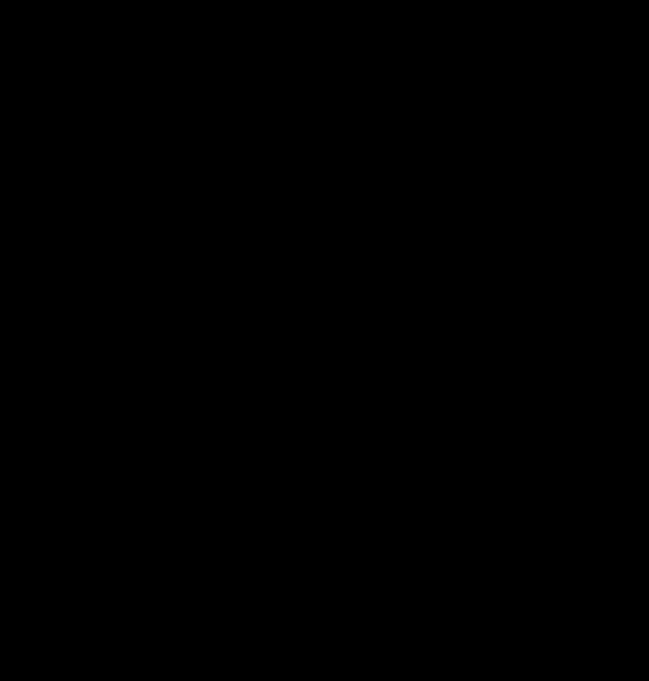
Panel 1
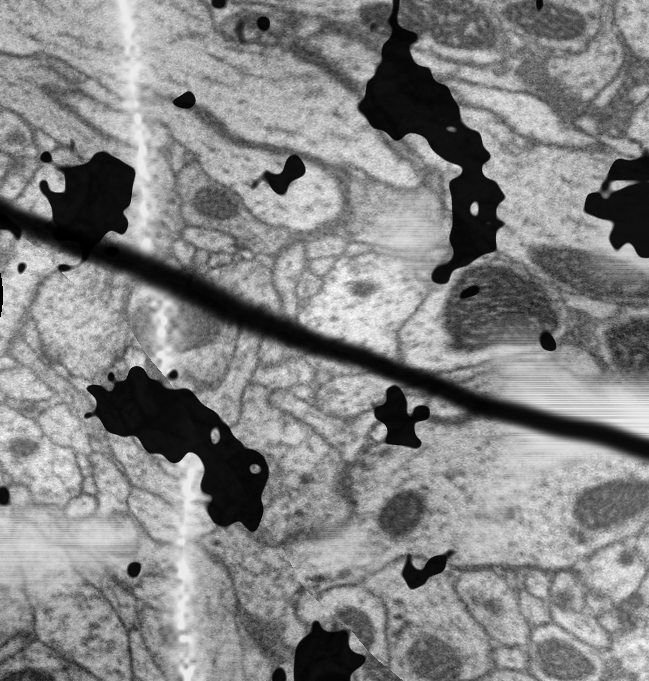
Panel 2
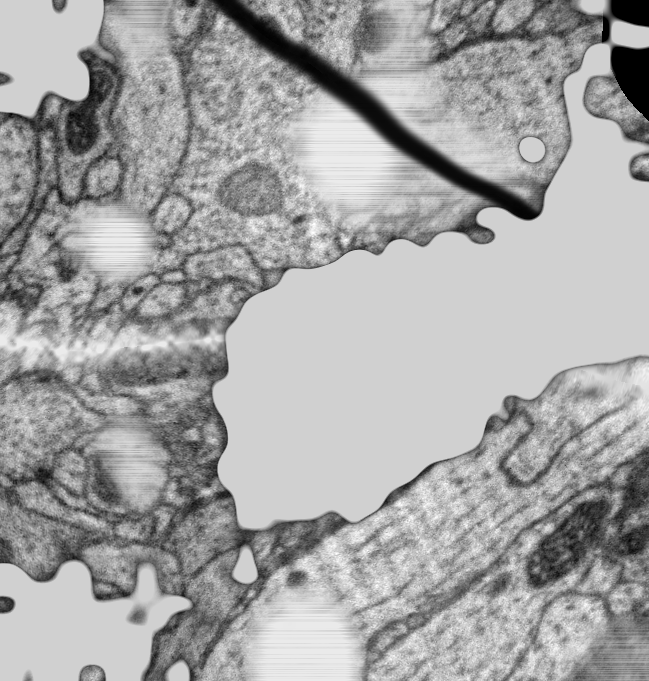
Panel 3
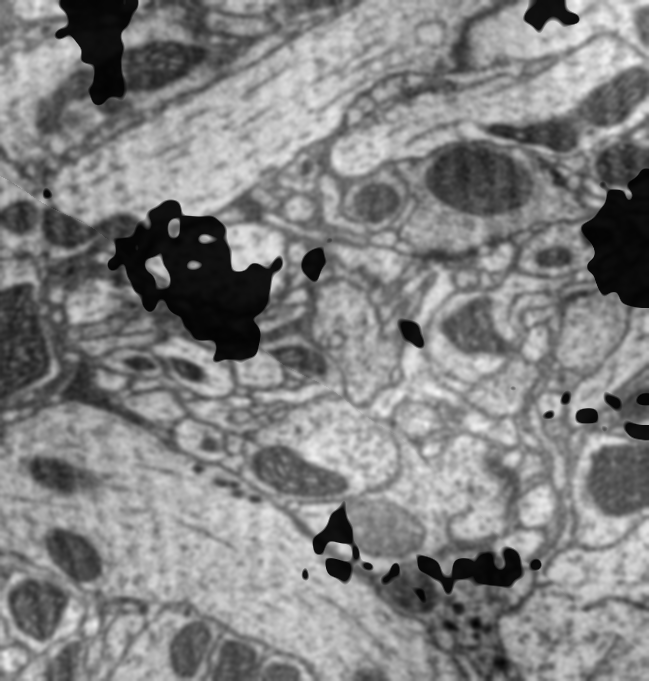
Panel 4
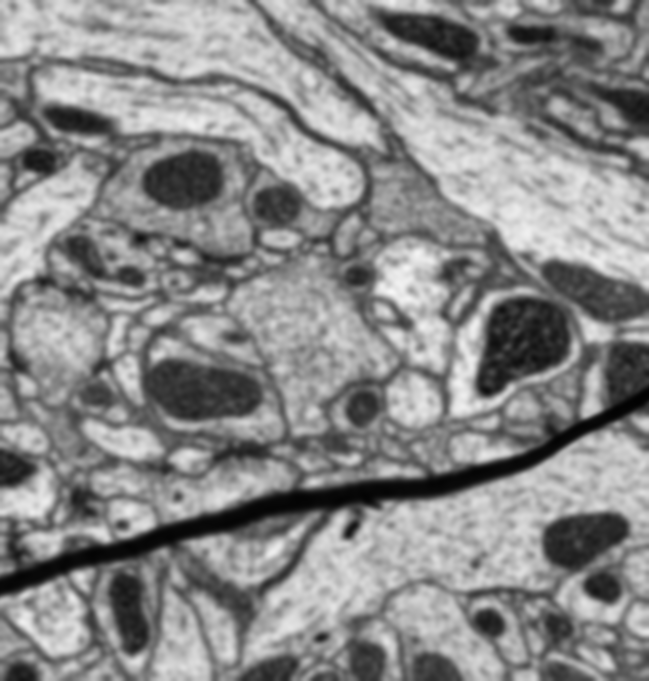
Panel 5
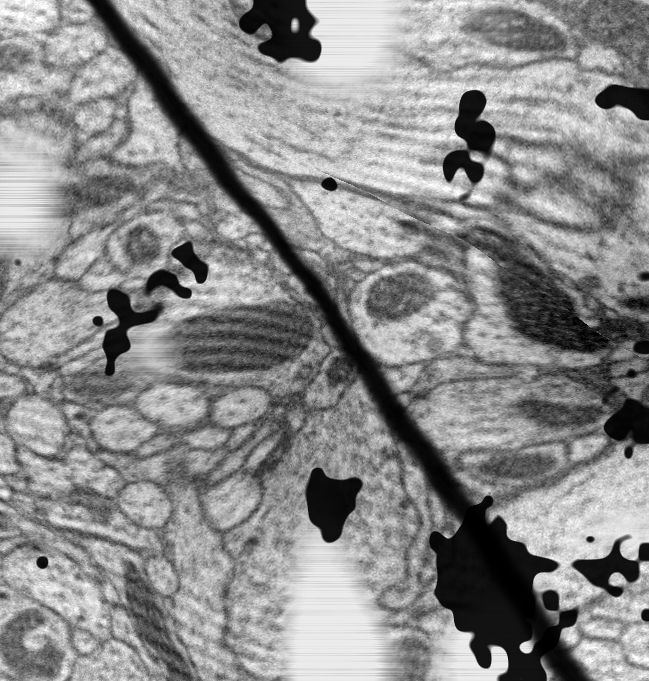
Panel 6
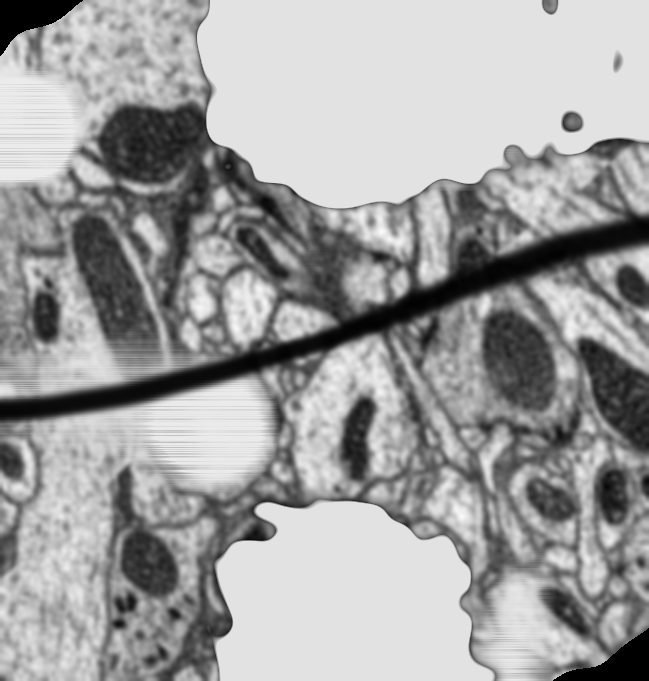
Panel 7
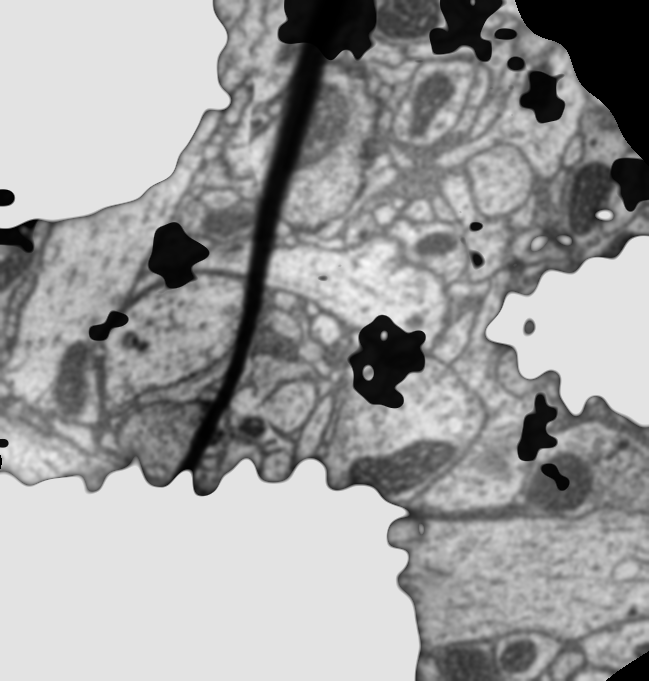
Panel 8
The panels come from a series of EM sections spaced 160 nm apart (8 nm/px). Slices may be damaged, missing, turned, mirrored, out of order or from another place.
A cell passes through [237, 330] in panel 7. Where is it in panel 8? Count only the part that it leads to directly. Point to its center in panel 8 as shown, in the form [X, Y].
[254, 416]

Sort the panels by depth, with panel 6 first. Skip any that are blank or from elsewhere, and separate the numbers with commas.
6, 3, 2, 5, 4, 8, 7

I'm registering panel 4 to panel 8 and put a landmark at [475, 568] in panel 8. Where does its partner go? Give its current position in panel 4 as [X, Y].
[298, 589]

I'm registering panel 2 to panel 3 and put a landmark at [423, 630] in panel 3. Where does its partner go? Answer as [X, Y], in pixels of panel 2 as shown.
[281, 12]

